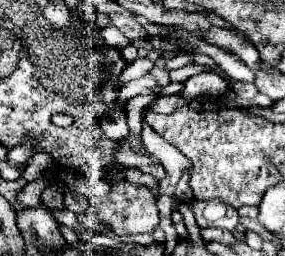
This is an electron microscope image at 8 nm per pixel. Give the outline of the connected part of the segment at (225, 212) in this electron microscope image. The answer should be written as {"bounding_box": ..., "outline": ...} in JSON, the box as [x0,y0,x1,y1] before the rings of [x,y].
{"bounding_box":[193,199,239,231],"outline":[[[219,199],[208,202],[193,202],[193,214],[197,218],[199,228],[215,227],[235,231],[239,224],[239,214],[237,209],[225,204]]]}

